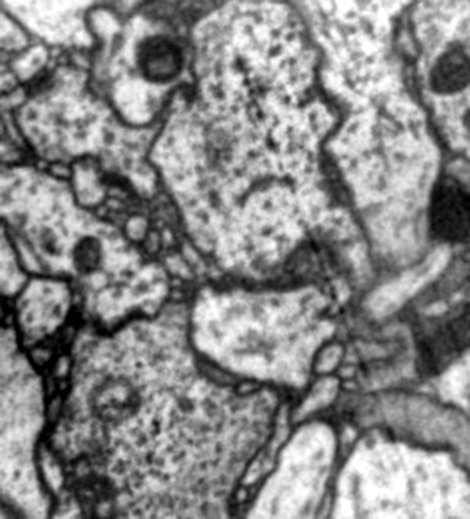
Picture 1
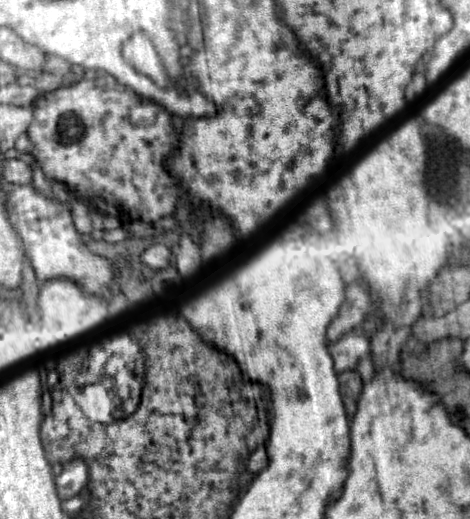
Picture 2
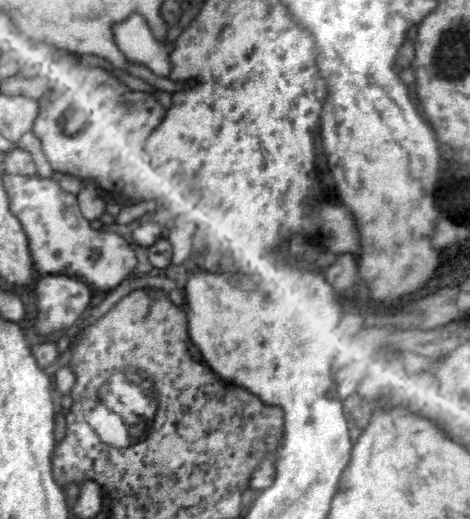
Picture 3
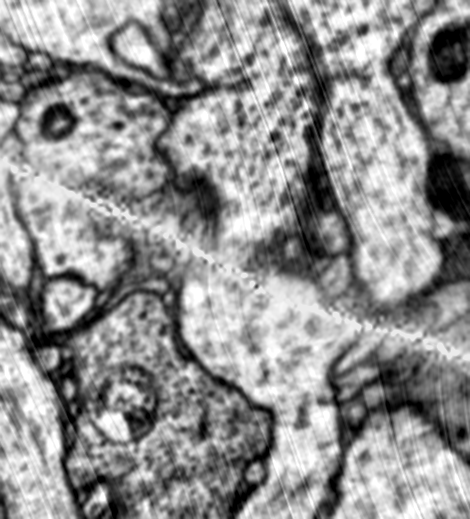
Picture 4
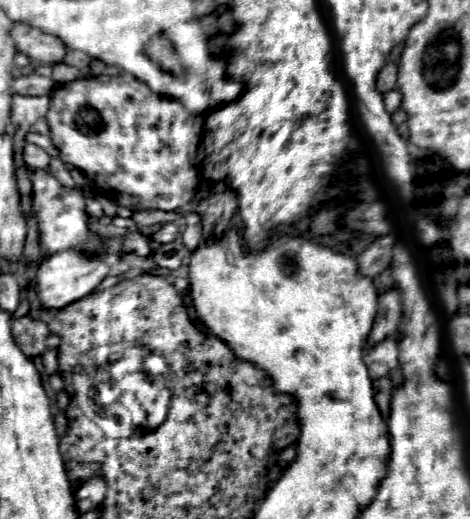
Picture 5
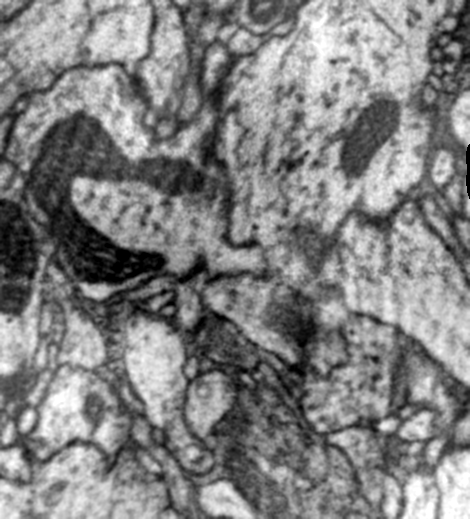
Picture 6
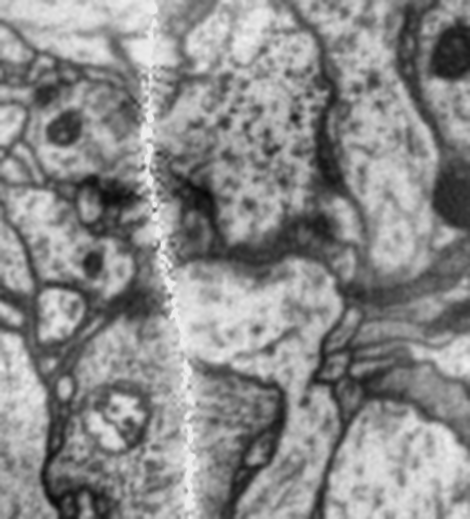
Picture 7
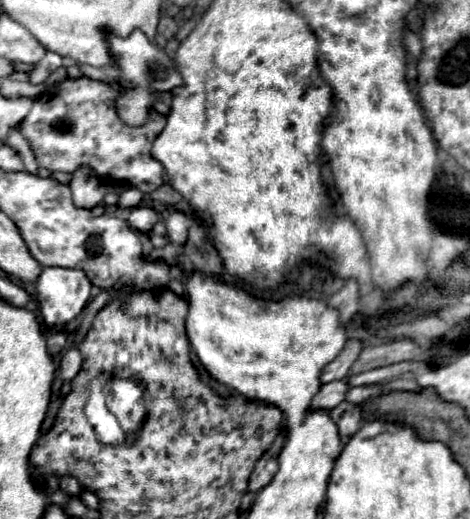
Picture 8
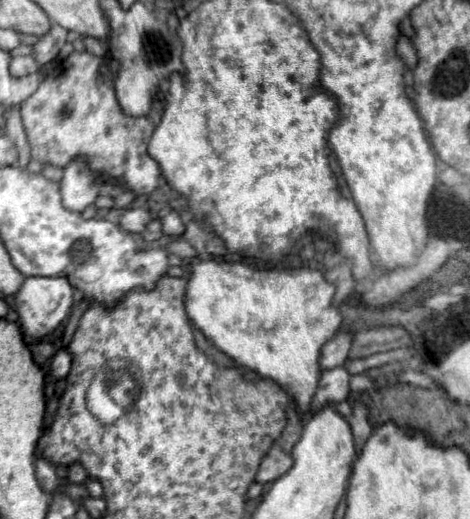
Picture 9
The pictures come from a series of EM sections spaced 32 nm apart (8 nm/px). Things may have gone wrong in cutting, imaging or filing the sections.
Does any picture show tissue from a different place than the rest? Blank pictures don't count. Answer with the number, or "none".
6

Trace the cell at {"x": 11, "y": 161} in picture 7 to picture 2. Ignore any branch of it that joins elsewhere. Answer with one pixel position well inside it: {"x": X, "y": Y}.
{"x": 18, "y": 173}

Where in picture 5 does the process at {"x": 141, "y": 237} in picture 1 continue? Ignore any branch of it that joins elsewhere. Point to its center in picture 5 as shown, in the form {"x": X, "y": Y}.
{"x": 169, "y": 233}

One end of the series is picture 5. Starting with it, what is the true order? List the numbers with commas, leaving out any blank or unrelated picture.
5, 2, 4, 3, 7, 8, 9, 1

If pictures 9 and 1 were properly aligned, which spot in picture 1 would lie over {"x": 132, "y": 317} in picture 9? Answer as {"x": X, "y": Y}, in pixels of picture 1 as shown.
{"x": 133, "y": 338}

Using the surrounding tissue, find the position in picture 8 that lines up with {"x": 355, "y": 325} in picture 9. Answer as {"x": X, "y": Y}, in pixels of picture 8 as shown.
{"x": 358, "y": 345}

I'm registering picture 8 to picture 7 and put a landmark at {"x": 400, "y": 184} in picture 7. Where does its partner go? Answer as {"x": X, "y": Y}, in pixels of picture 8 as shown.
{"x": 395, "y": 192}

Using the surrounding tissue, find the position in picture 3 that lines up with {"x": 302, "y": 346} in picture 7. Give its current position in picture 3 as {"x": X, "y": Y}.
{"x": 307, "y": 364}

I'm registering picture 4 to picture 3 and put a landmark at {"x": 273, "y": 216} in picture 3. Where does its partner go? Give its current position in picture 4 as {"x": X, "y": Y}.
{"x": 269, "y": 220}

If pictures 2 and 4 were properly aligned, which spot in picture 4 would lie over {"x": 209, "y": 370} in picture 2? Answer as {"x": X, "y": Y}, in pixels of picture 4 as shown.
{"x": 216, "y": 397}

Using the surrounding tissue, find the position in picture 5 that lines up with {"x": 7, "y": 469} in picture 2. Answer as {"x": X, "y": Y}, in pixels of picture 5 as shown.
{"x": 25, "y": 487}

